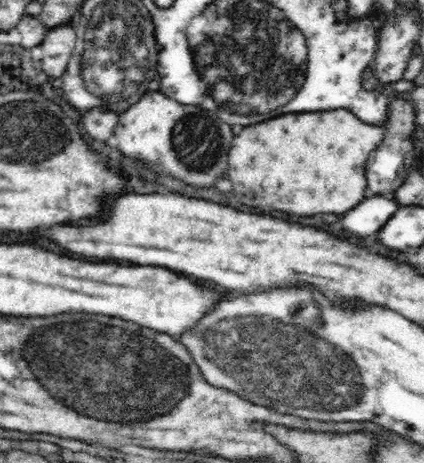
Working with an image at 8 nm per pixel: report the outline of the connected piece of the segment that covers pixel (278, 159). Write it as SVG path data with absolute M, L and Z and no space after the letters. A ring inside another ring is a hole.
M340 108L330 112L284 114L244 128L232 142L228 152L228 176L234 182L234 196L252 208L270 208L296 216L312 214L344 214L360 204L366 196L366 160L382 143L386 129L360 122L352 112Z

